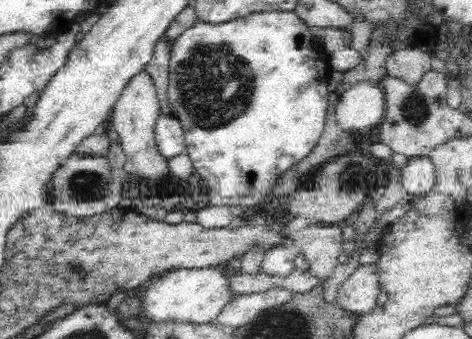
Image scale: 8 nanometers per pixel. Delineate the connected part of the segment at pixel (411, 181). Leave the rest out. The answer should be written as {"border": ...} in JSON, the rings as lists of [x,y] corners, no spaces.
{"border":[[[429,156],[413,157],[402,169],[403,187],[408,194],[425,196],[435,188],[435,168]]]}

